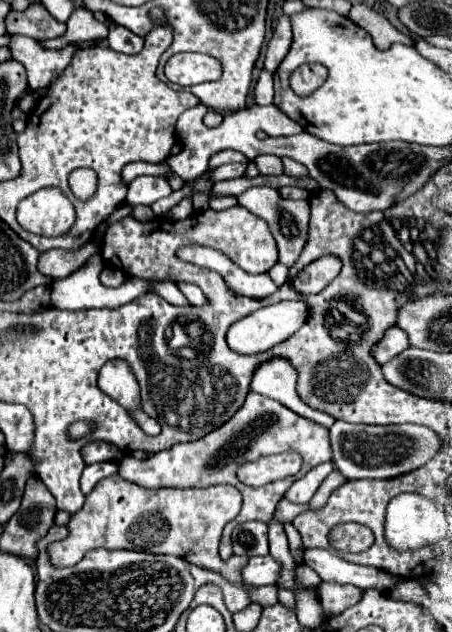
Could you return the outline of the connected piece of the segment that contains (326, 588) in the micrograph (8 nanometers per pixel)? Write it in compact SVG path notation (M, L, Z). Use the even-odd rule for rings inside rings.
M322 582L318 586L318 596L324 608L326 616L334 616L342 610L346 610L348 606L356 604L362 596L364 590L352 584L338 584L338 582Z

